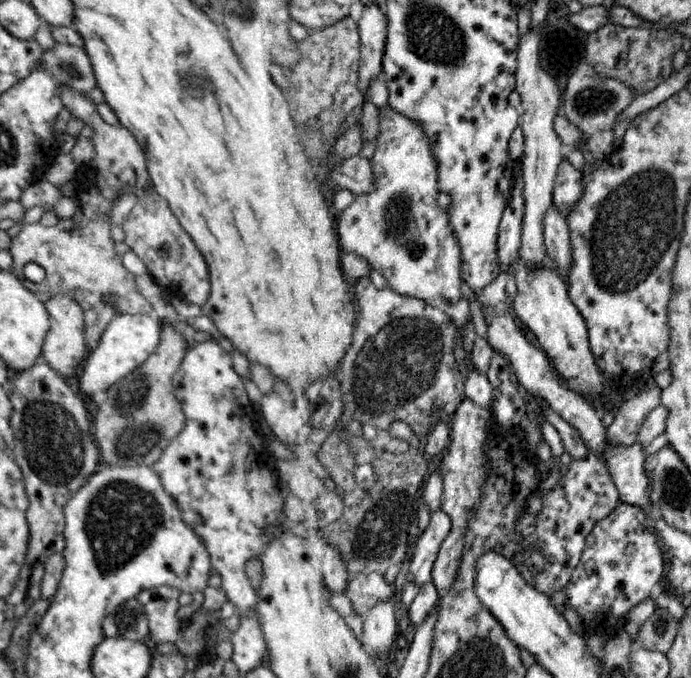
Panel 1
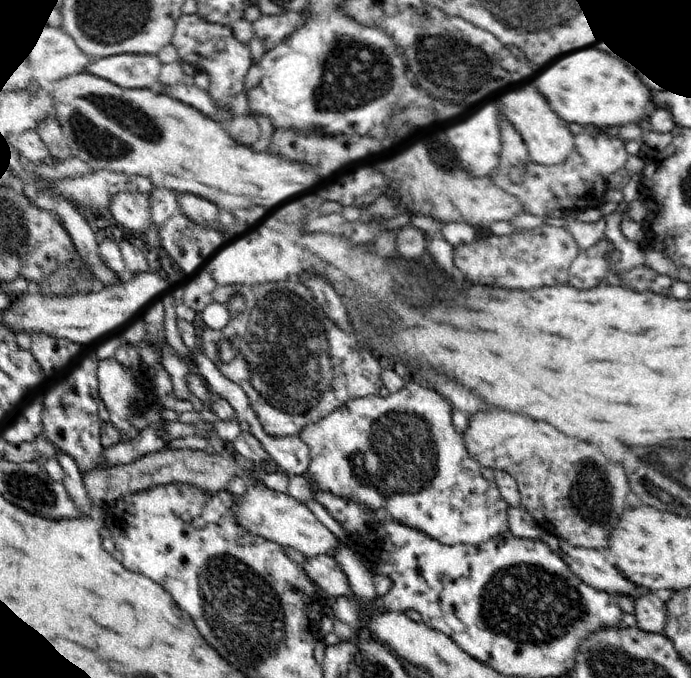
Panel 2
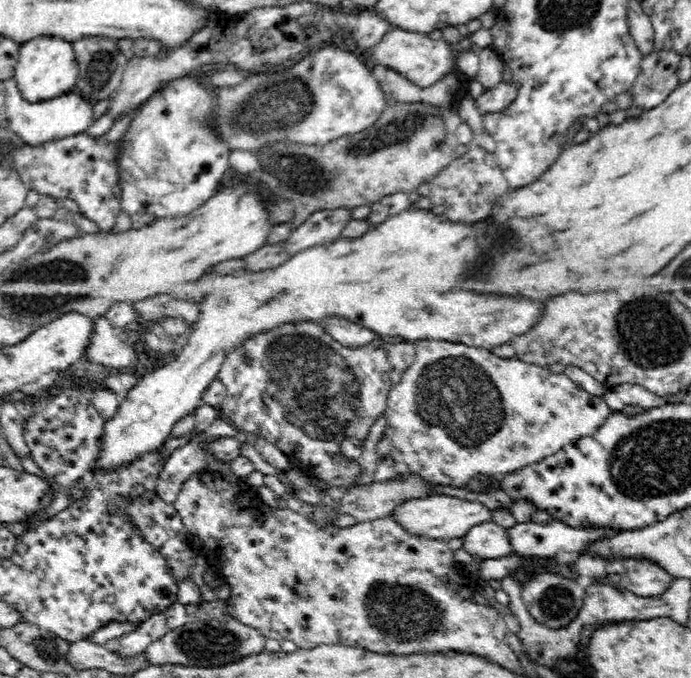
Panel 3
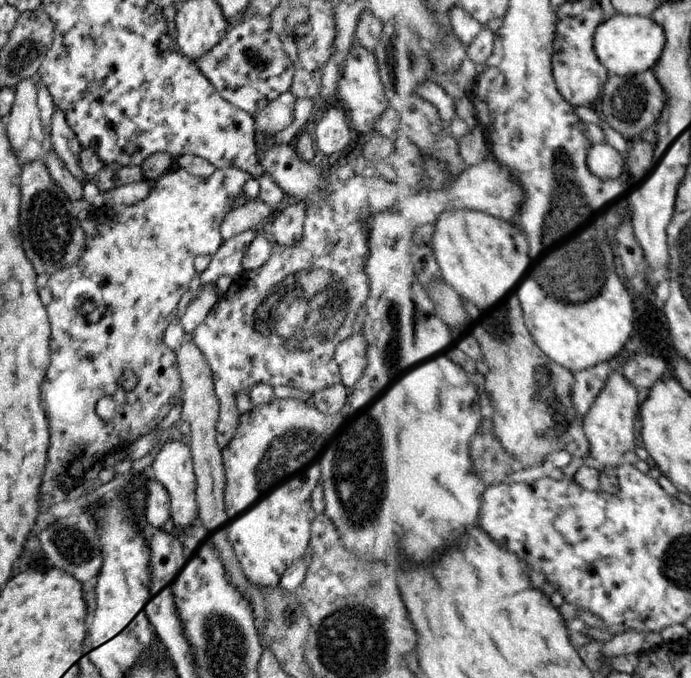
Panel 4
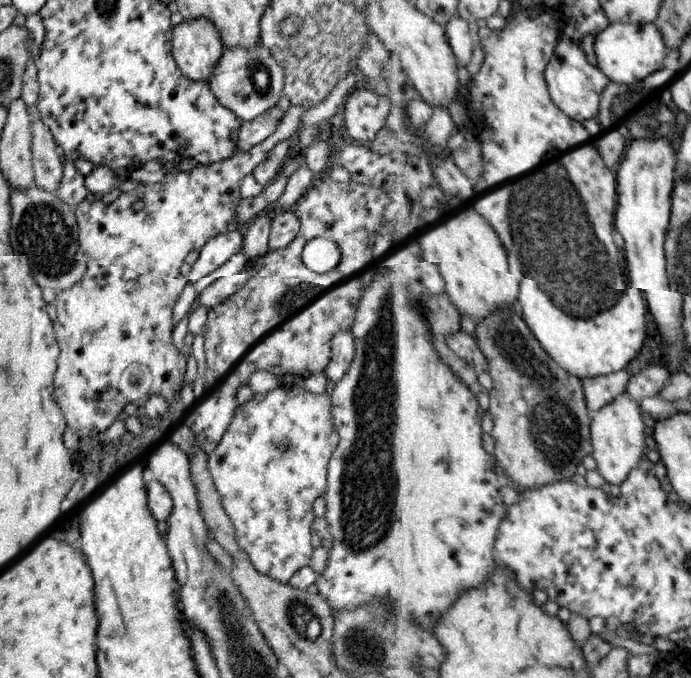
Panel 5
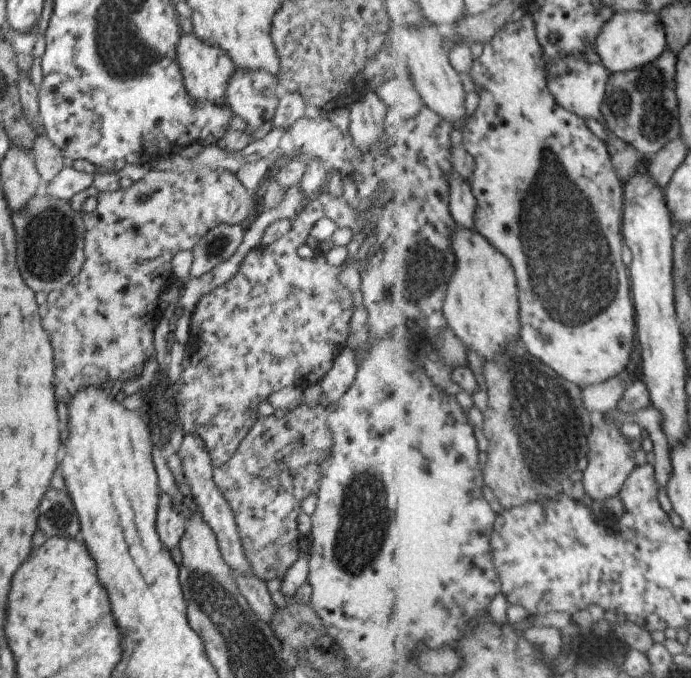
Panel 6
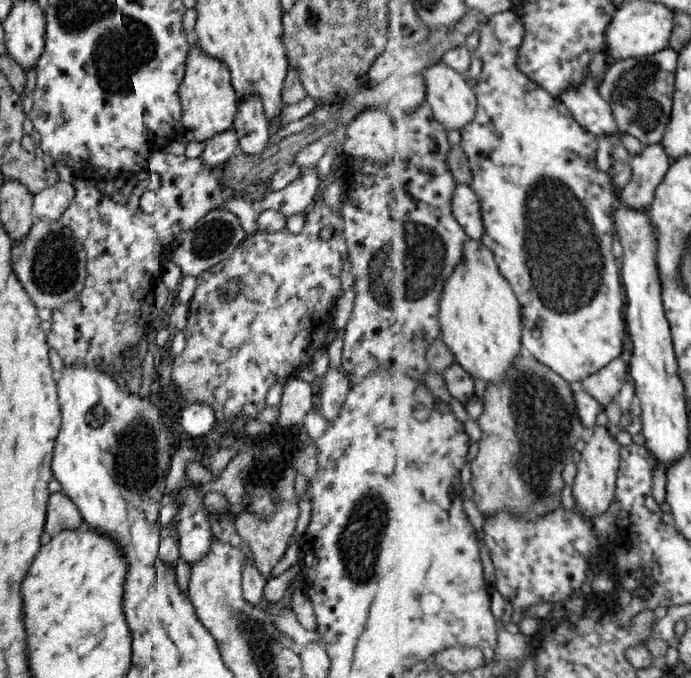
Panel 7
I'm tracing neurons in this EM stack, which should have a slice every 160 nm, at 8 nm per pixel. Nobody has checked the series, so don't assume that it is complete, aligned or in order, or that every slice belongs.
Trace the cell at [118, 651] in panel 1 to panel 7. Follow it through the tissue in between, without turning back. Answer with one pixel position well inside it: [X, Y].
[641, 29]

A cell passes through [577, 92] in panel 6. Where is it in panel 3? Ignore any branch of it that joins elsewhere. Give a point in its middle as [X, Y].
[69, 112]

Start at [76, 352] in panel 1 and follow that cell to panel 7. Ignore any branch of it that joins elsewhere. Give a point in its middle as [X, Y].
[594, 487]

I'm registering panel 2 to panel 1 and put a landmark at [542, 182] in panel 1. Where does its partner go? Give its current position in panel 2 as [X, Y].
[340, 586]

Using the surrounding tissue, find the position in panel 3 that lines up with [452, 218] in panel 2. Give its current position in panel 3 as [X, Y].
[384, 186]

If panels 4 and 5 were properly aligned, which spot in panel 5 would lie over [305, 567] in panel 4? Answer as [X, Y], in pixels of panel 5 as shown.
[315, 570]

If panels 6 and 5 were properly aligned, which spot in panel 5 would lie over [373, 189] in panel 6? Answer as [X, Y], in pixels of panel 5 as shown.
[374, 199]

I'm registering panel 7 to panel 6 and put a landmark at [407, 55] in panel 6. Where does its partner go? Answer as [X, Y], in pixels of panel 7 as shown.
[406, 46]

